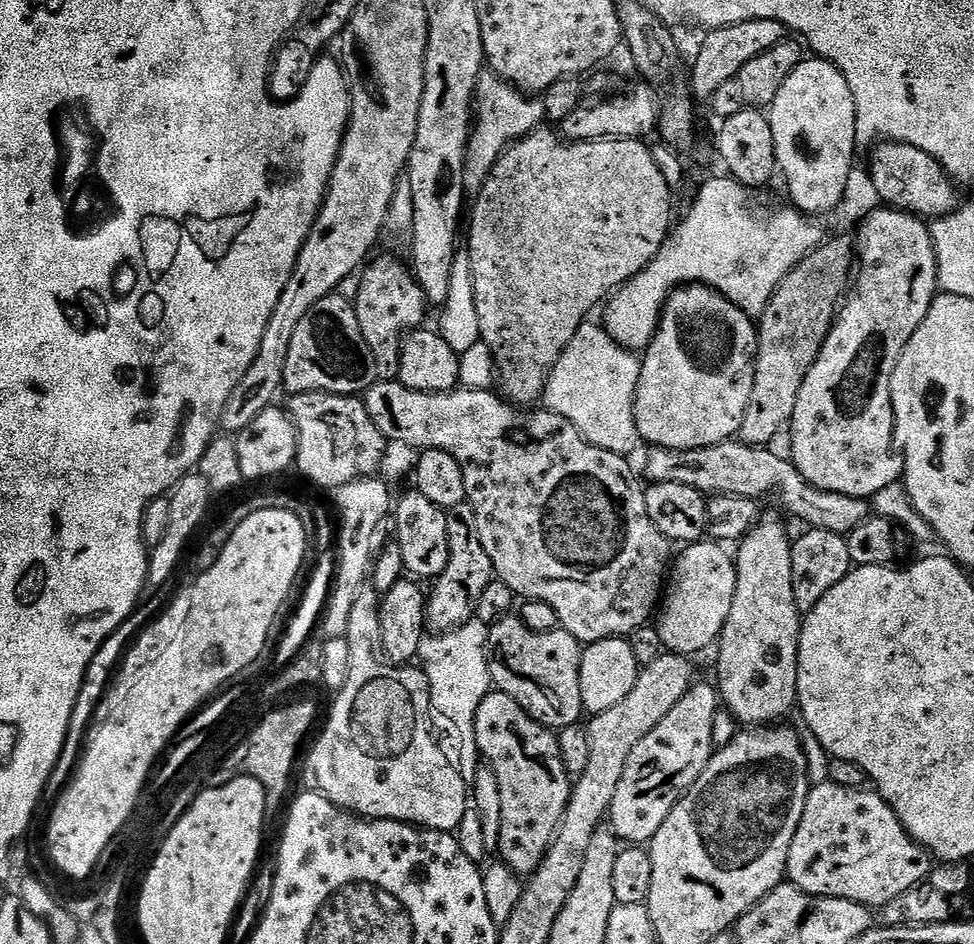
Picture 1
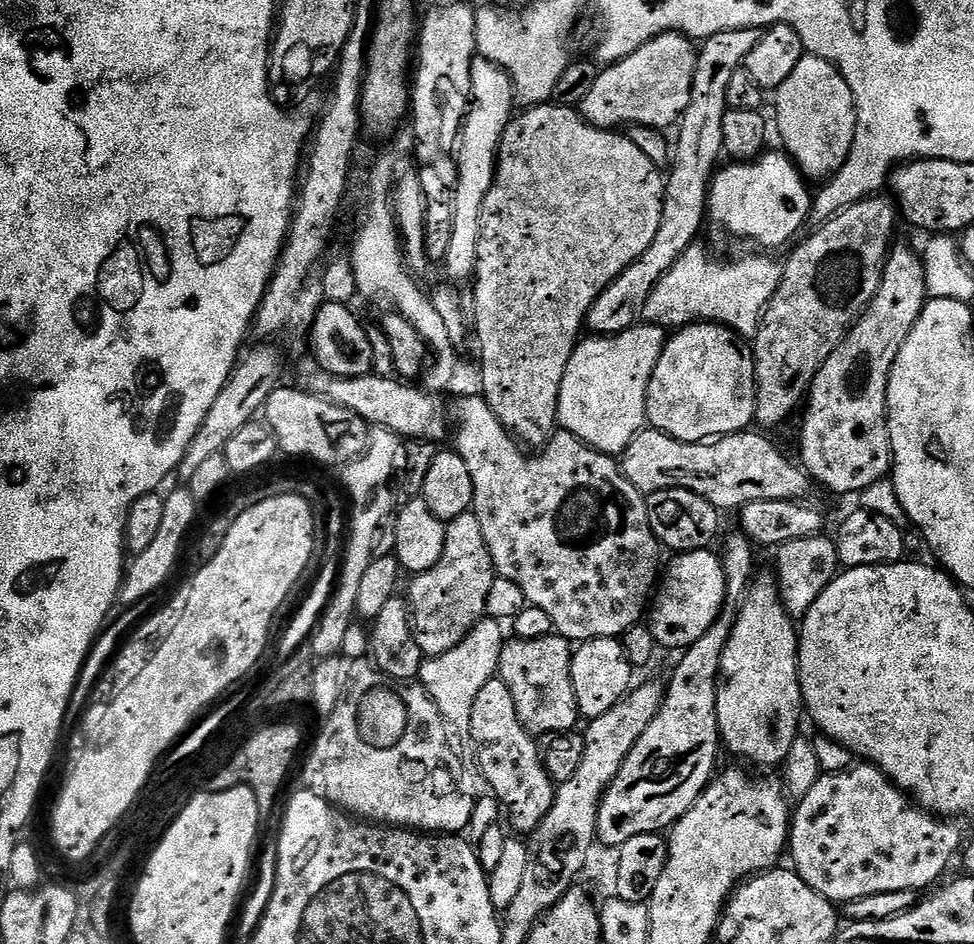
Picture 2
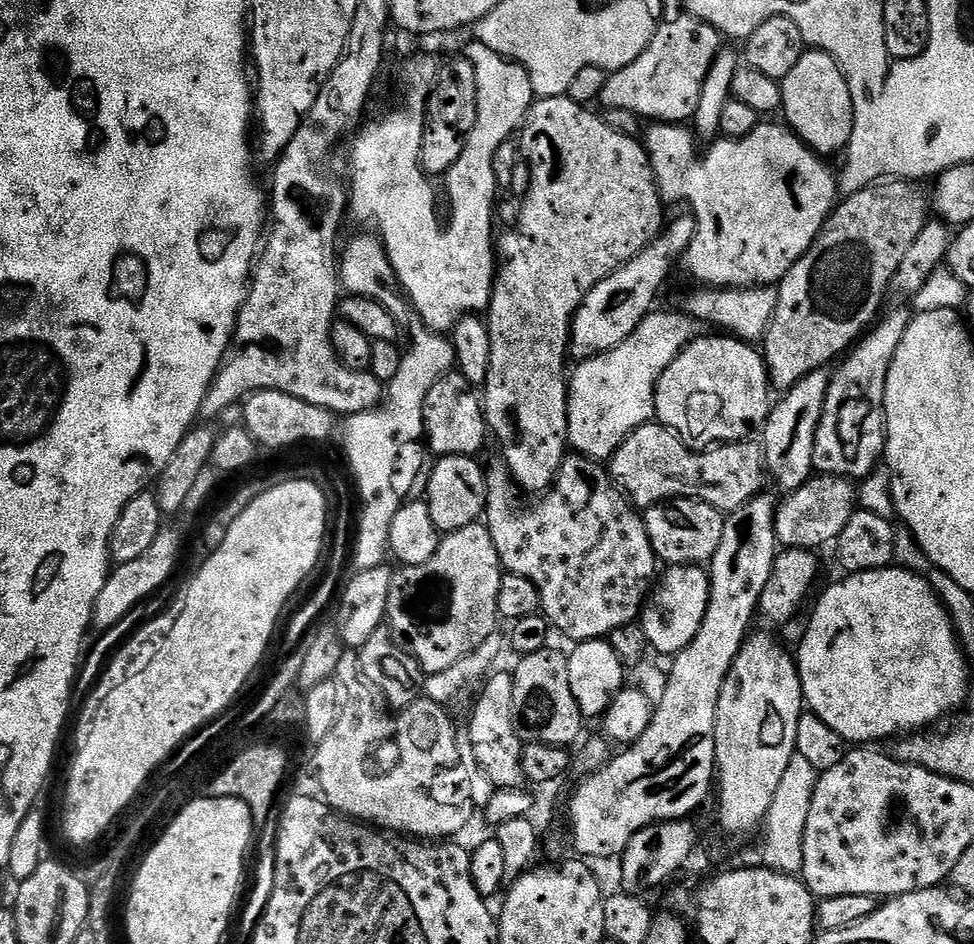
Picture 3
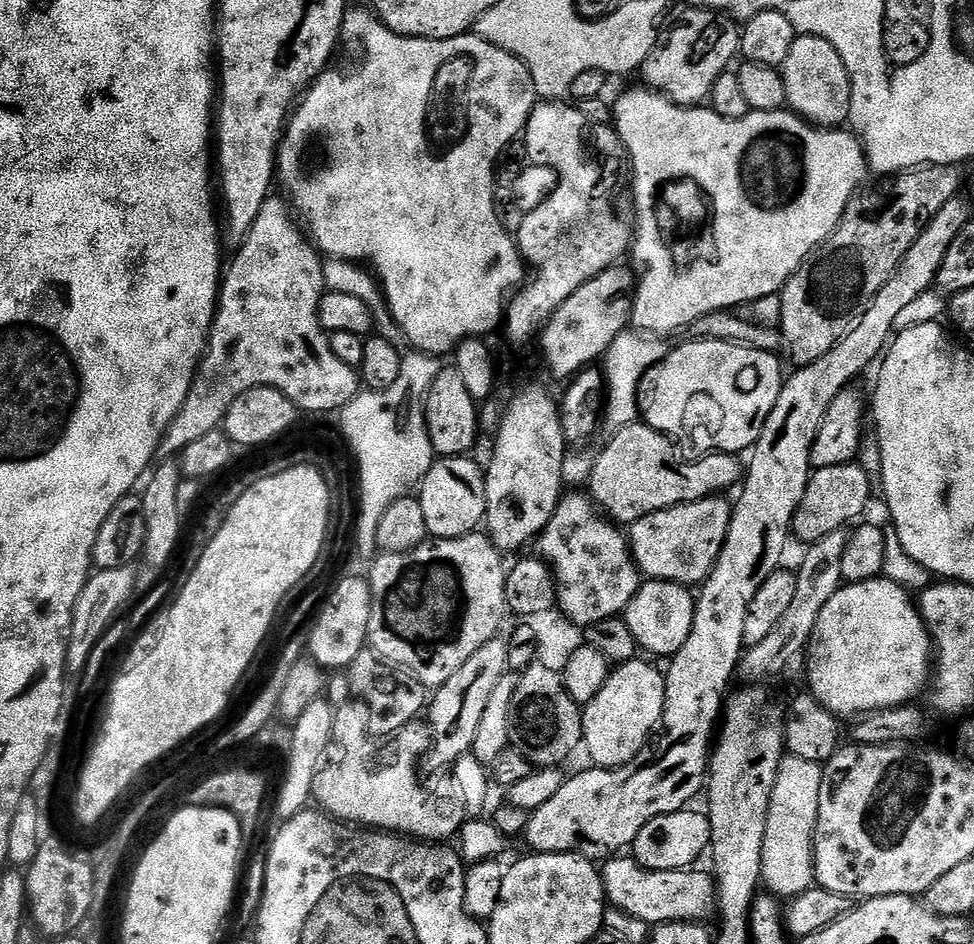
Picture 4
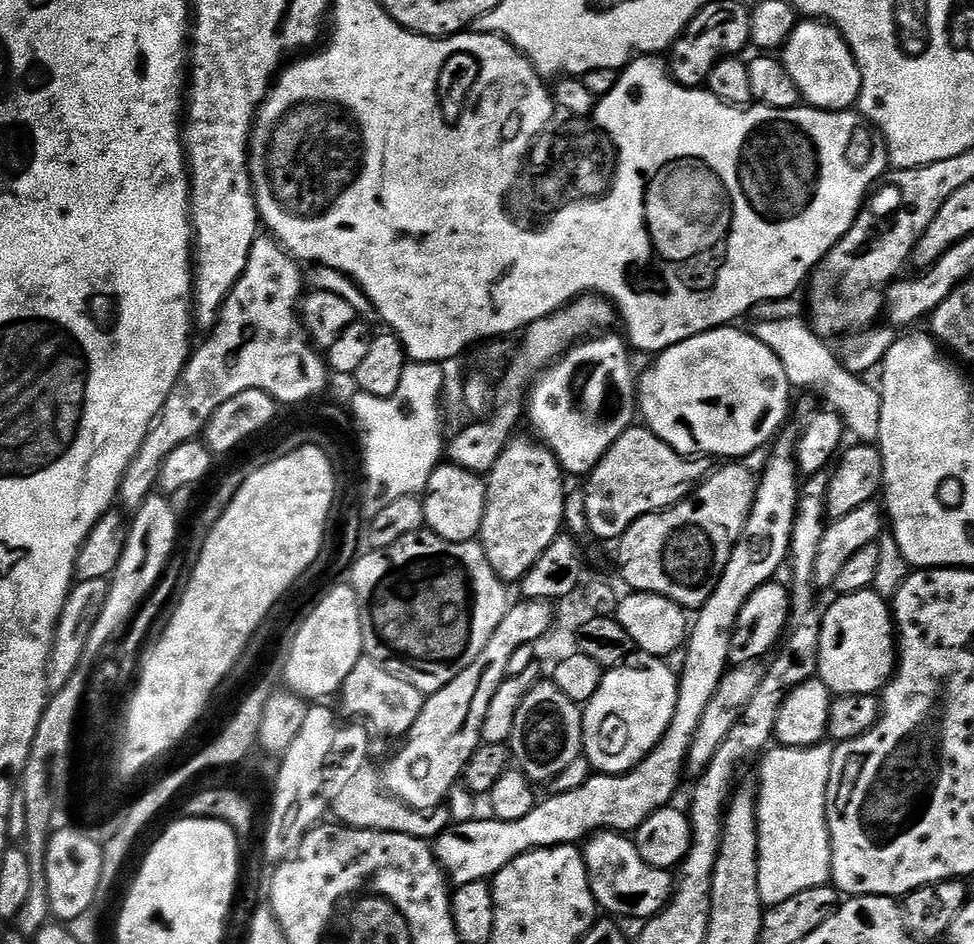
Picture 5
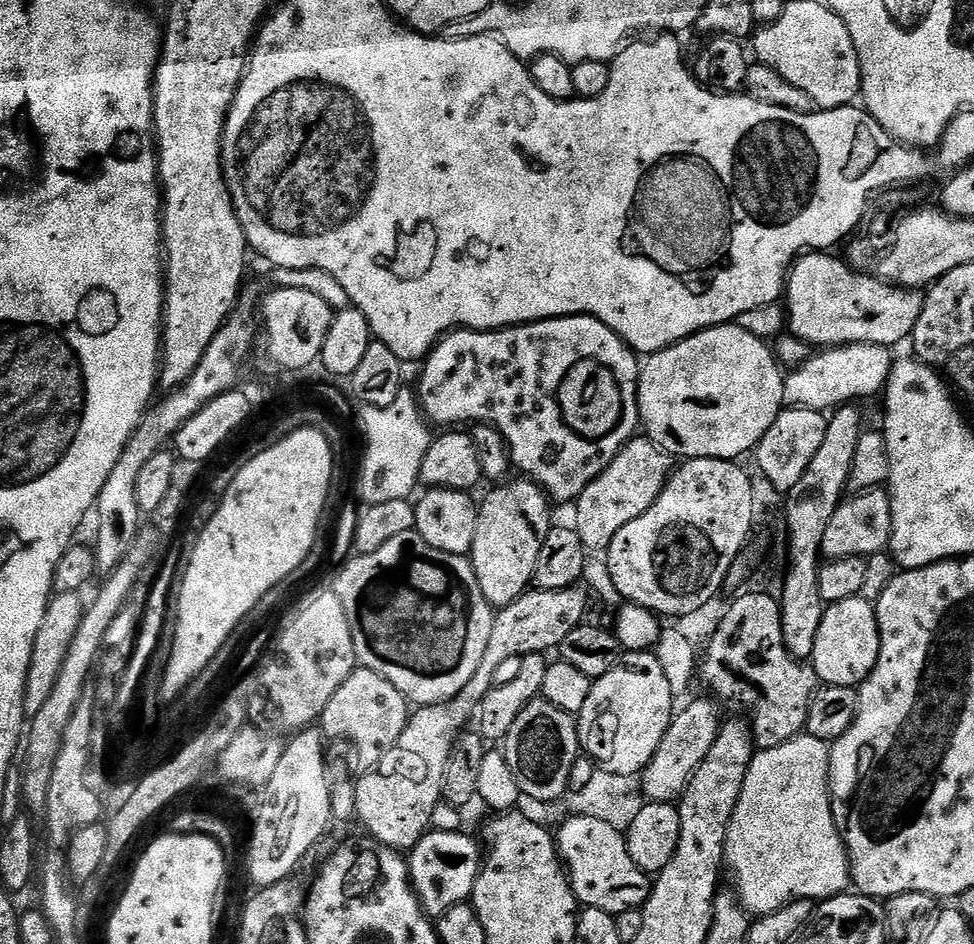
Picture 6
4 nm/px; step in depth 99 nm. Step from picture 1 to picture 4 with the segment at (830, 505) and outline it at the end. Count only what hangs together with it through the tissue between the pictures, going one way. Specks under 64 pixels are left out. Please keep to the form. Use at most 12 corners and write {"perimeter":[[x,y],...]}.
{"perimeter":[[627,424],[595,457],[590,495],[631,526],[741,483],[739,455],[683,460]]}

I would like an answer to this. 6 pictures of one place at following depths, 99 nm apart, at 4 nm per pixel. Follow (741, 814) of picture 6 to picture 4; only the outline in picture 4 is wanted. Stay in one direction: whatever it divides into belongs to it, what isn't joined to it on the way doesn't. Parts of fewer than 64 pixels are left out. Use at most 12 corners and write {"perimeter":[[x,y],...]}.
{"perimeter":[[785,755],[766,818],[763,887],[813,887],[823,767]]}

